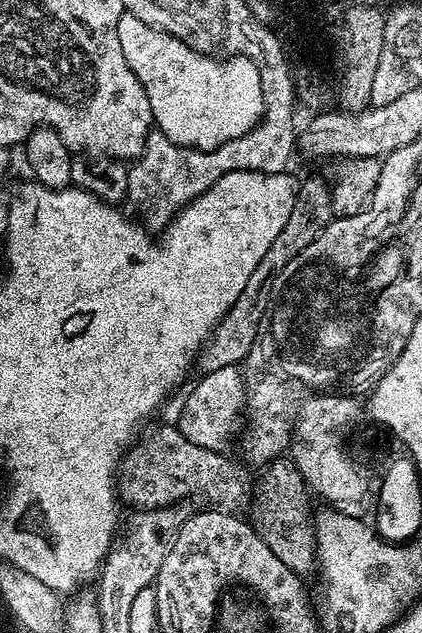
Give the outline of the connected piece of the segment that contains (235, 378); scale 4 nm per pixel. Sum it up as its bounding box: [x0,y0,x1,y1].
[176,365,246,452]

